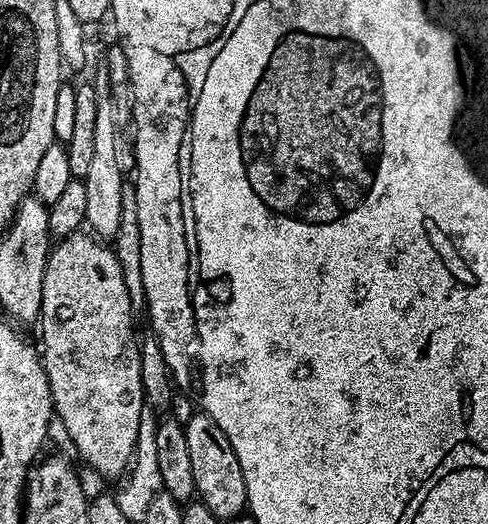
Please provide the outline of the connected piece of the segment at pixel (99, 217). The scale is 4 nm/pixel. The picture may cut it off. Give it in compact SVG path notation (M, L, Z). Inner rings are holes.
M105 71L95 72L92 84L95 89L95 99L98 102L96 103L96 124L93 127L93 158L84 178L86 182L86 225L93 236L99 239L113 239L120 227L124 189L127 186L127 182L122 180L122 161L118 158L118 113L120 113L120 109L115 105L114 98L110 95L110 80Z

